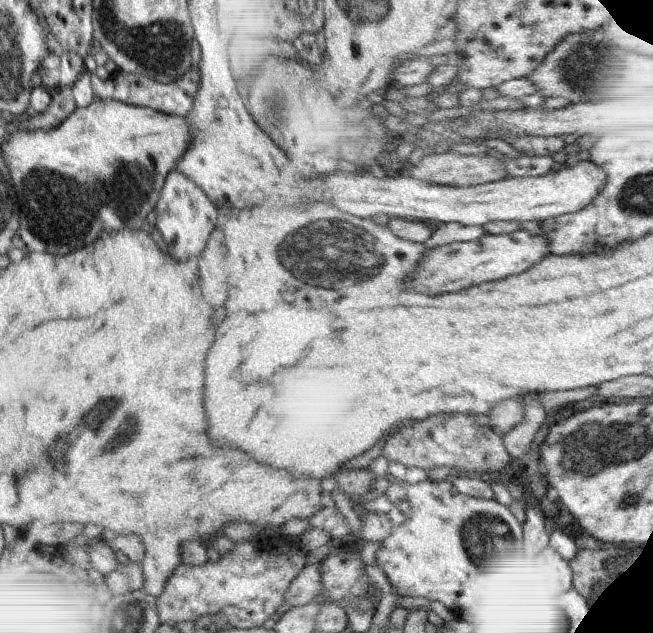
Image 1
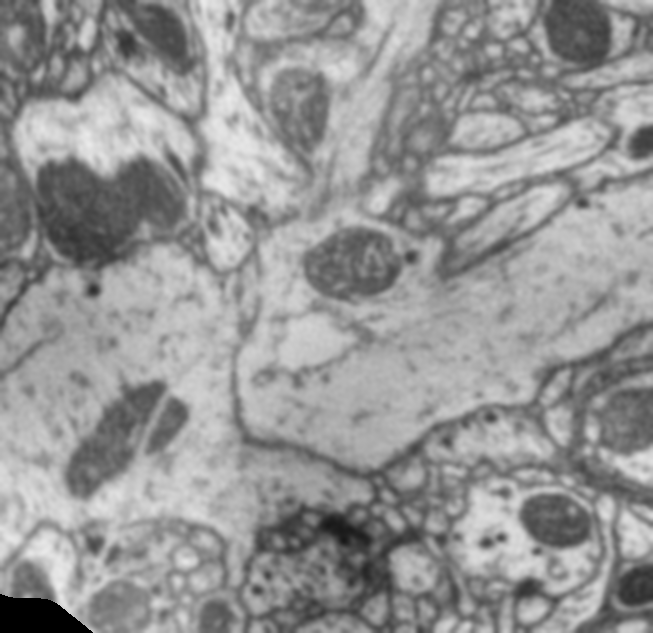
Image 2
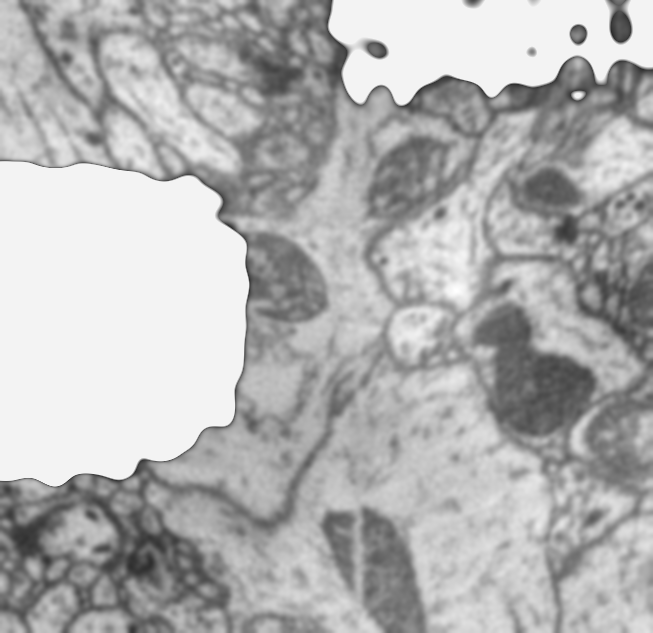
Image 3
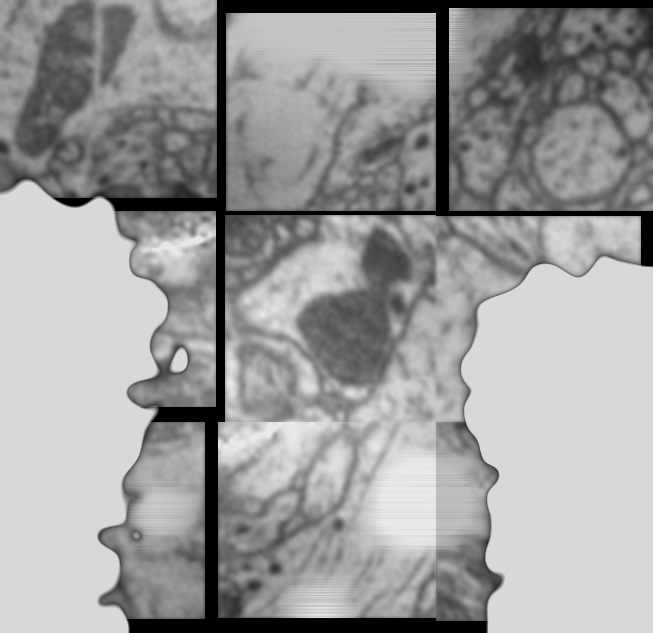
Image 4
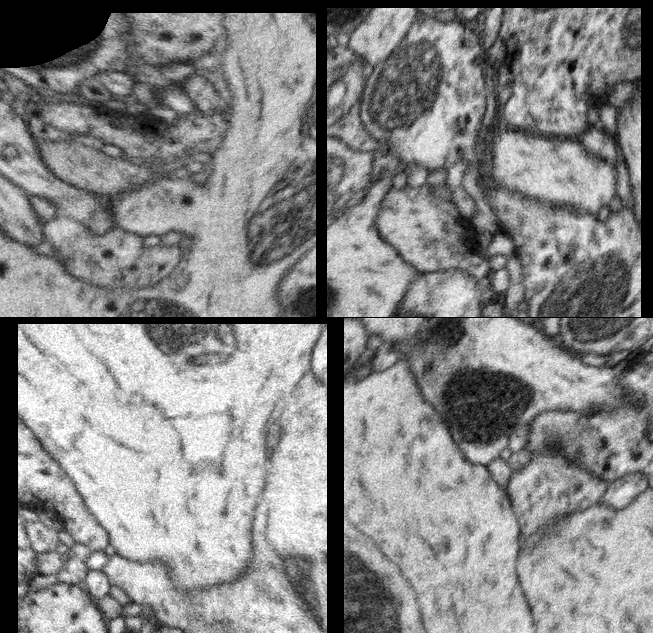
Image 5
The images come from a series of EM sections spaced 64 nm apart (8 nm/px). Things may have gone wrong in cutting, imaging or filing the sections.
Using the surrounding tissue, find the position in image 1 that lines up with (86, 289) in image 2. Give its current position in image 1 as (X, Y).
(56, 279)

